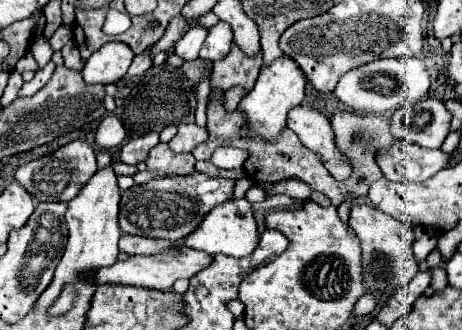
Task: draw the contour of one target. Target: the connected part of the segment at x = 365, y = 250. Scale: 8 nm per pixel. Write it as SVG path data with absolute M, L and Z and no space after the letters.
M354 205L350 209L348 225L354 229L354 233L362 241L362 267L364 267L366 291L370 293L370 291L378 289L380 291L378 303L384 303L386 287L392 285L392 287L400 289L418 273L418 263L414 261L414 253L412 253L412 245L414 245L412 227L390 215L380 213L372 205Z

